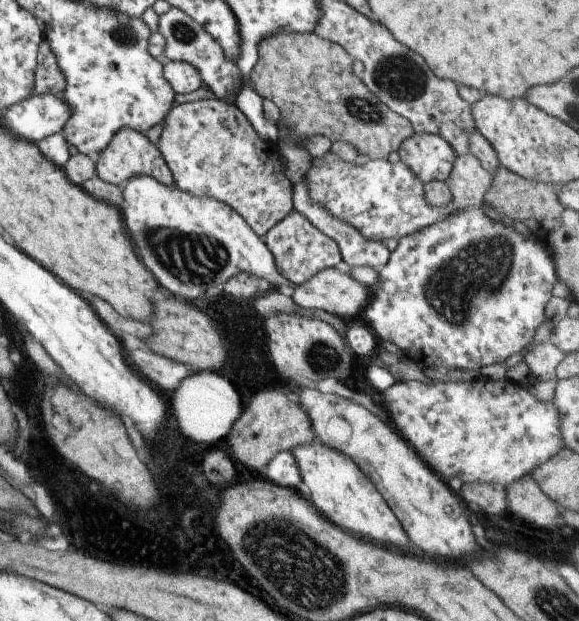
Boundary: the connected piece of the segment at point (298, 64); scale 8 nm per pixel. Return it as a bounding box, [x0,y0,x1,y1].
[250,34,413,184]

